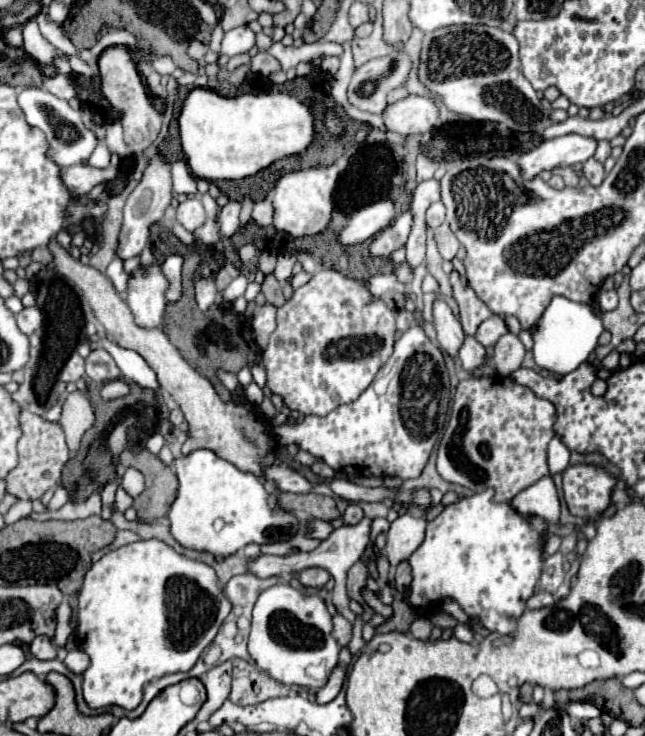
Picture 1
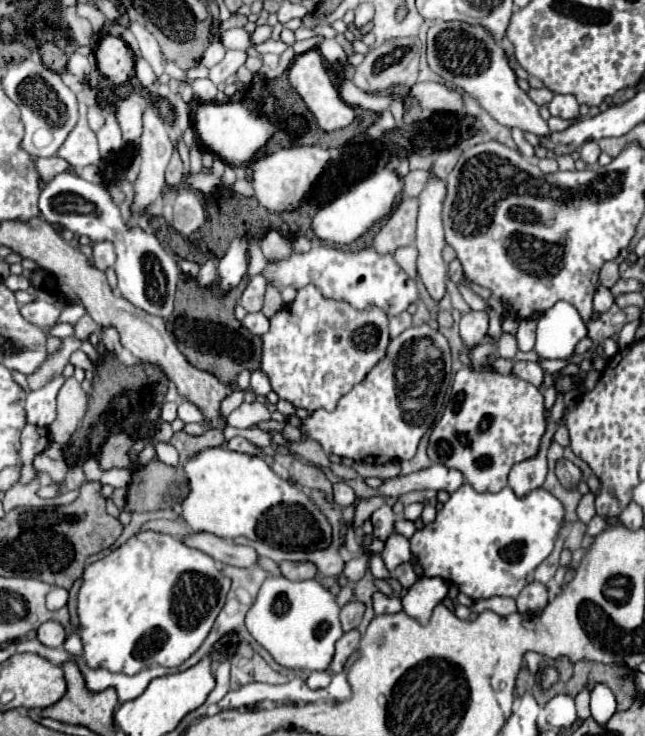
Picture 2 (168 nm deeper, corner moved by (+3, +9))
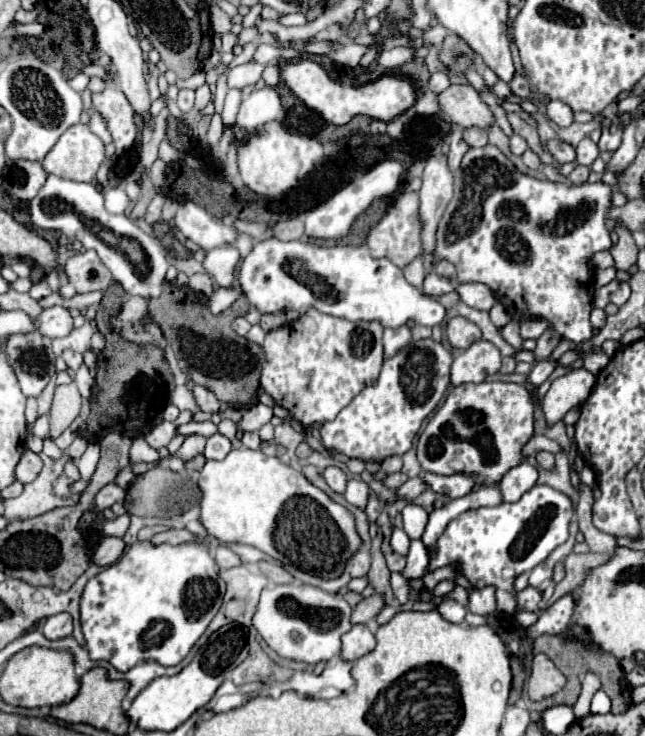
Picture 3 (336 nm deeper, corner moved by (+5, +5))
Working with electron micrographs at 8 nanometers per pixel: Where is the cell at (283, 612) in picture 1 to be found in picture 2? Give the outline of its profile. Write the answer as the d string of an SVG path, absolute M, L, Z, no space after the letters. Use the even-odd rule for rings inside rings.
M283 575L265 579L247 613L245 627L281 667L299 671L325 671L333 659L335 643L343 635L335 595L315 579L291 581Z

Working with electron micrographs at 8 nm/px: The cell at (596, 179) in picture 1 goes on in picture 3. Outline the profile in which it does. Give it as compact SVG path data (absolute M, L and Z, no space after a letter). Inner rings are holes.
M589 137L581 139L579 145L575 147L575 151L577 151L577 163L579 163L579 165L587 165L587 167L589 167L589 165L597 159L597 155L599 155L597 145L595 145Z

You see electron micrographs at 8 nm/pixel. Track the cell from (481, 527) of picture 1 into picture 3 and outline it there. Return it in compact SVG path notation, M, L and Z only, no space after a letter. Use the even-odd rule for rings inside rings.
M535 485L517 503L465 511L453 519L439 537L437 557L429 561L429 571L443 565L457 565L459 573L469 579L473 589L493 585L497 589L497 609L513 615L517 609L513 589L515 577L531 571L545 561L555 547L567 541L571 517L573 501L549 485Z

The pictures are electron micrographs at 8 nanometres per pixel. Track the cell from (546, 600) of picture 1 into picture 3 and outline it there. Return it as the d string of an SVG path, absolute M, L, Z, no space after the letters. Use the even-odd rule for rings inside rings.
M525 587L523 591L517 593L517 607L519 609L527 609L527 611L539 613L541 611L539 603L541 603L541 593L537 589L533 589L533 587Z

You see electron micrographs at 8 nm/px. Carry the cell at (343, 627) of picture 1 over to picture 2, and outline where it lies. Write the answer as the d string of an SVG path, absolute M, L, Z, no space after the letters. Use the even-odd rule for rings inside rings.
M349 601L349 603L341 609L341 613L339 613L343 631L355 629L355 627L359 625L359 621L361 621L363 611L365 611L365 605L363 605L363 603L359 603L359 601Z

